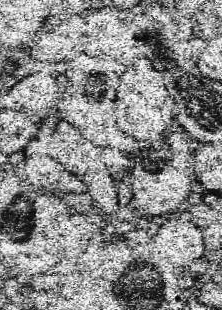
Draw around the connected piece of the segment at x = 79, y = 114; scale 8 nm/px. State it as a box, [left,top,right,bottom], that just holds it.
[56,54,136,152]

